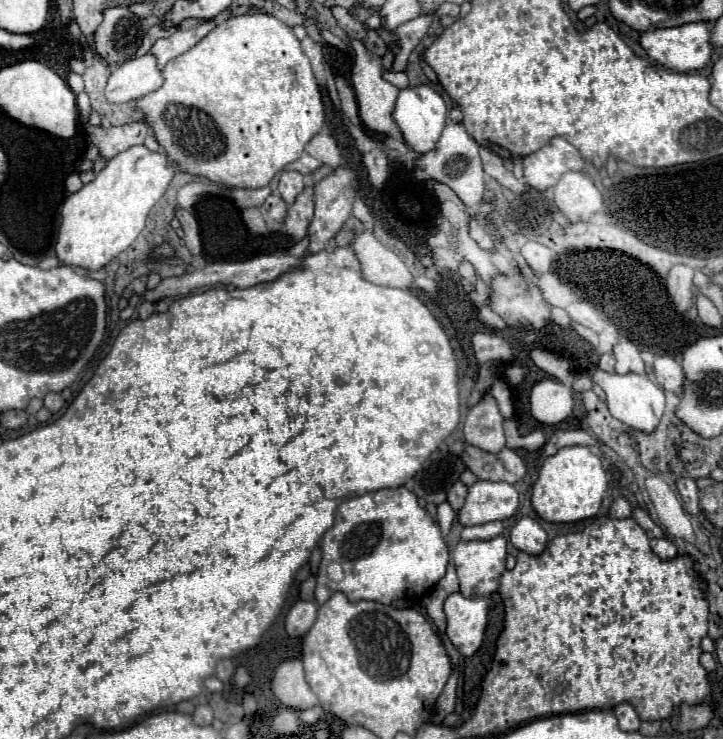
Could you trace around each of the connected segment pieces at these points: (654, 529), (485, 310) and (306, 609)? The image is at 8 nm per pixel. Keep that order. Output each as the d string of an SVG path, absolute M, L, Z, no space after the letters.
M634 507L632 509L632 519L650 535L650 537L664 537L664 533L662 533L662 529L650 519L650 515L644 511L644 509L640 509L640 507Z
M480 305L480 307L476 307L478 309L478 319L486 325L486 327L490 327L490 329L506 329L506 323L502 321L502 317L498 315L498 313L494 313L488 305Z
M298 601L286 615L286 631L292 637L302 637L316 621L316 603L312 601Z

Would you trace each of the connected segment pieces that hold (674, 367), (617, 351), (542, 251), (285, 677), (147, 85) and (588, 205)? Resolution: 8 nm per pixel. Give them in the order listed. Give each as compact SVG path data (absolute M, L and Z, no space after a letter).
M666 355L662 359L656 359L656 379L658 383L668 389L668 391L674 391L674 393L680 393L682 389L682 381L684 381L684 373L680 369L680 363L672 357L666 359Z
M620 337L620 343L614 347L614 355L616 355L616 373L618 375L626 375L626 373L644 375L644 361L640 359L638 347L630 339Z
M528 241L522 247L522 257L526 259L526 263L530 265L530 269L534 273L546 273L546 271L550 271L552 269L552 263L556 261L554 251L548 249L542 243L536 243L536 241Z
M290 659L276 667L272 691L286 707L292 709L304 711L318 703L318 697L312 693L310 685L304 679L304 667L300 659Z
M146 53L118 65L106 83L104 95L110 103L128 103L156 91L160 85L162 71L156 67L156 59Z
M564 173L564 177L558 181L558 185L552 191L554 205L560 209L562 215L568 217L568 221L588 221L594 213L602 211L602 193L592 183L592 179L586 173Z

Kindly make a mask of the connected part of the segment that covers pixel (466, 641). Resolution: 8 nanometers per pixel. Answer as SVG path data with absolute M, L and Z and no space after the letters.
M452 593L444 601L446 637L462 657L472 657L482 645L488 605L486 599L468 599L462 593Z

